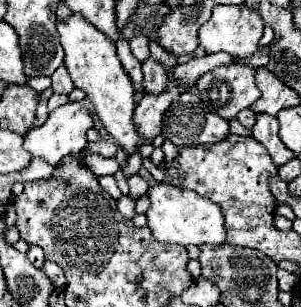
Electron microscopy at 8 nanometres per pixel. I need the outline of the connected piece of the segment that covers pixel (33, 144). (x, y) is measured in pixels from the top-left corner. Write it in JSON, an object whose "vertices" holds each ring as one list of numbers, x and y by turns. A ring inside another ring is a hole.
{"vertices":[[77,101,65,103,61,107,57,107,55,111,49,113,49,119,41,125,31,129,25,135,25,149,33,155,33,157,43,157,47,163,51,165,59,165,59,161,71,153,79,153,85,149,87,145,87,131,93,127,93,113]]}

